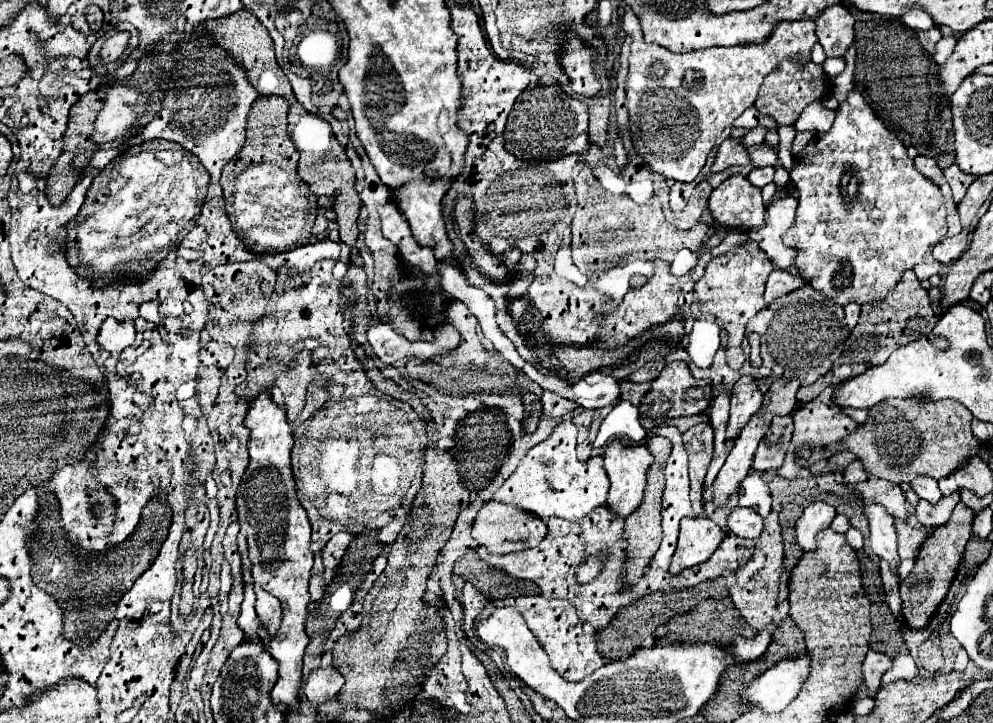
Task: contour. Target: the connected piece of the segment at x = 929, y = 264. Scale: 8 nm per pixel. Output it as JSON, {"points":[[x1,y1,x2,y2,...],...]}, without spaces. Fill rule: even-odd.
{"points":[[931,249,924,256,924,263,918,263,916,267,914,267,914,273,916,273,916,277,918,277,918,281,926,281,926,279,930,279,932,275,936,275,938,273,938,261,933,258]]}

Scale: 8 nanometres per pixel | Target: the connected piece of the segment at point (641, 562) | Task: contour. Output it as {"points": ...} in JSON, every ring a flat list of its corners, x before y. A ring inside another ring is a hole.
{"points":[[652,437,646,443,648,451,654,457,652,467,648,469,648,483,646,483,646,491,644,491,644,499,640,503,640,507,628,515,626,525,624,525,624,537,628,539,628,563,626,563,626,581,628,585,634,585,636,579,644,573,644,569,648,567,650,559,654,557,654,553,660,547,660,539,662,539,662,527,660,527,660,501,662,501,662,491,664,491,664,463,670,455,670,441,666,437]]}

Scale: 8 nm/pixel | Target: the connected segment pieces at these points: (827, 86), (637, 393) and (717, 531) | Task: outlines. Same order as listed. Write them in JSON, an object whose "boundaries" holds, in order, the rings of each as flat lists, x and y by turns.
{"boundaries":[[[786,59,776,67,776,71,766,75,754,105,760,113,772,115,778,125,792,125,796,123,796,119,800,117,800,113,808,103,830,95,830,91,832,91,832,81,824,75,820,65,814,65,812,61,806,65,800,65,794,59]],[[622,381,622,383,620,383,622,399,630,401,632,405,638,405,638,403,640,403,640,397,644,397,650,387,652,387,652,381,648,381,648,383,630,383,630,381]],[[684,517,680,521,678,547,672,555,668,571,672,575,680,573,686,567,694,567,706,561,724,539,724,531,710,519,704,517]]]}

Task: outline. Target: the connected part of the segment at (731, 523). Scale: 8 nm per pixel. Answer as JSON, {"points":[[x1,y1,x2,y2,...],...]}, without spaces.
{"points":[[734,507,728,515,728,527,738,537,758,537,762,533,762,515,752,507]]}

